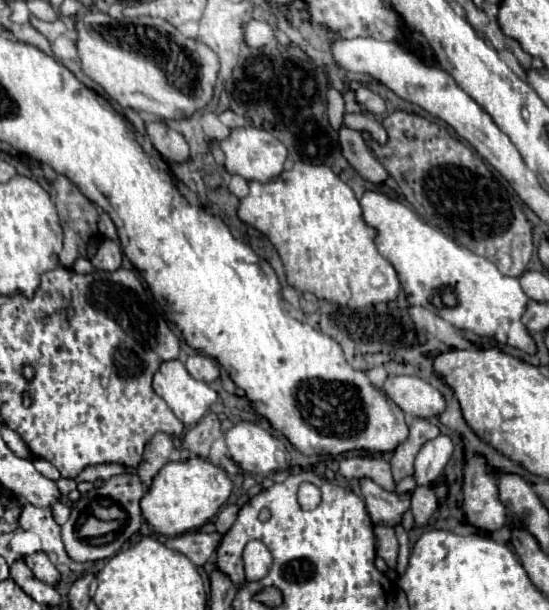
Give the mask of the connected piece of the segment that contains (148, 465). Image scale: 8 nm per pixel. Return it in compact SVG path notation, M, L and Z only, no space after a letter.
M156 433L152 437L152 441L148 443L146 451L144 451L144 459L138 467L138 477L142 479L142 483L146 487L152 485L154 477L158 475L158 471L168 463L168 457L170 457L170 451L174 449L172 445L172 437L166 435L166 433Z

